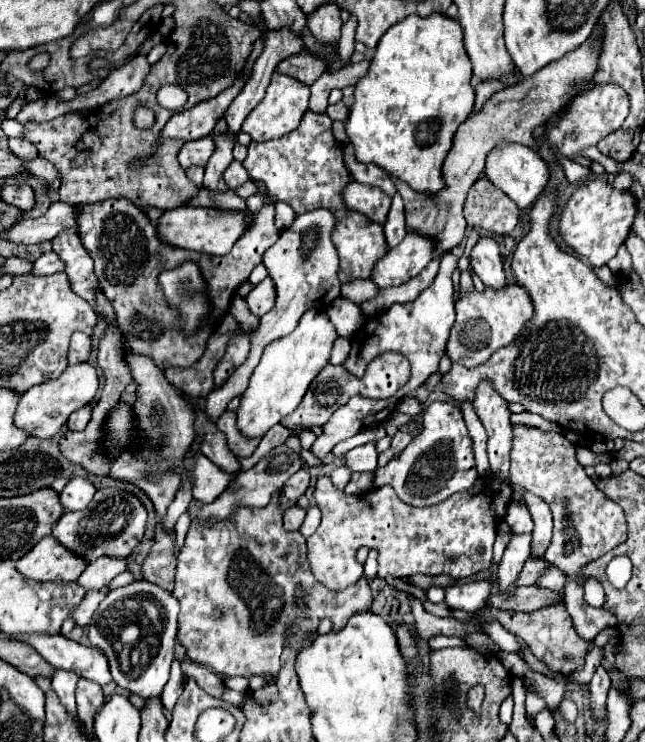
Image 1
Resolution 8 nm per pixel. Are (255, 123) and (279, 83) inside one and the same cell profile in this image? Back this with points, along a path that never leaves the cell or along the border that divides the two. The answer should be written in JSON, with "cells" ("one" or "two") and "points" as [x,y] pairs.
{"cells":"one","points":[[268,105]]}

